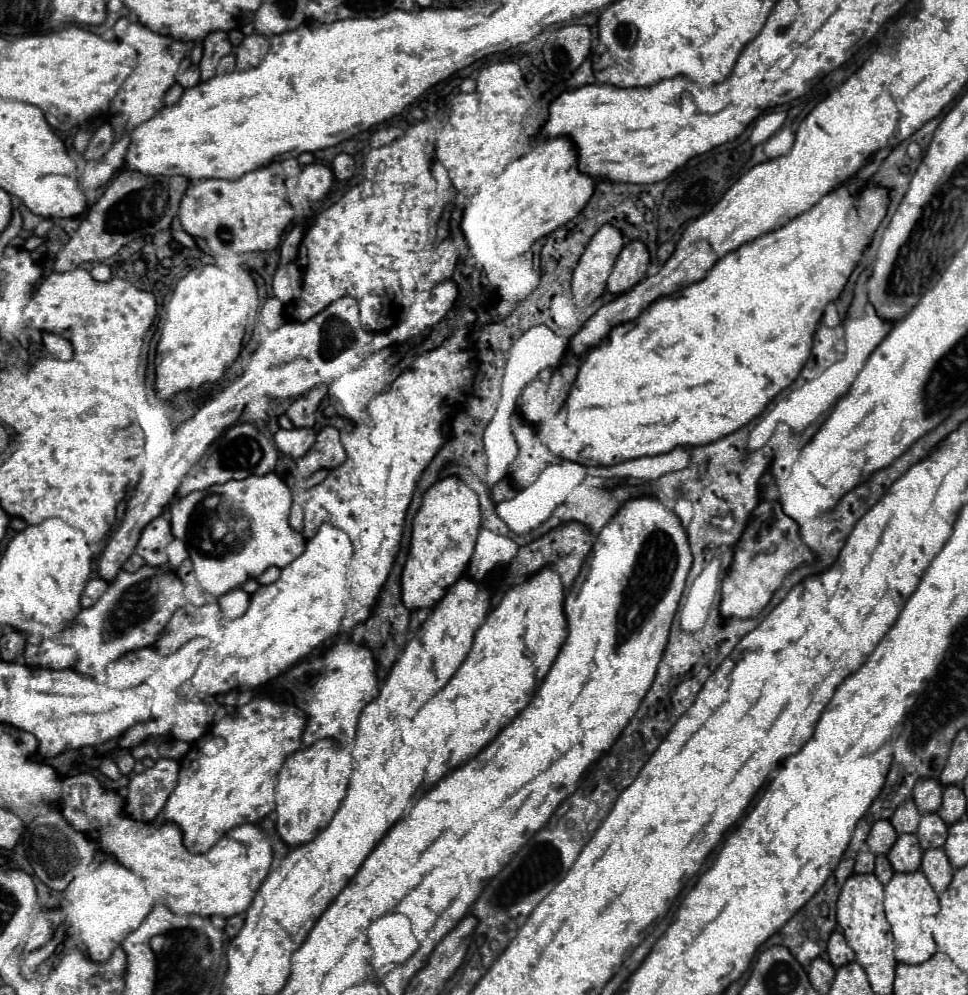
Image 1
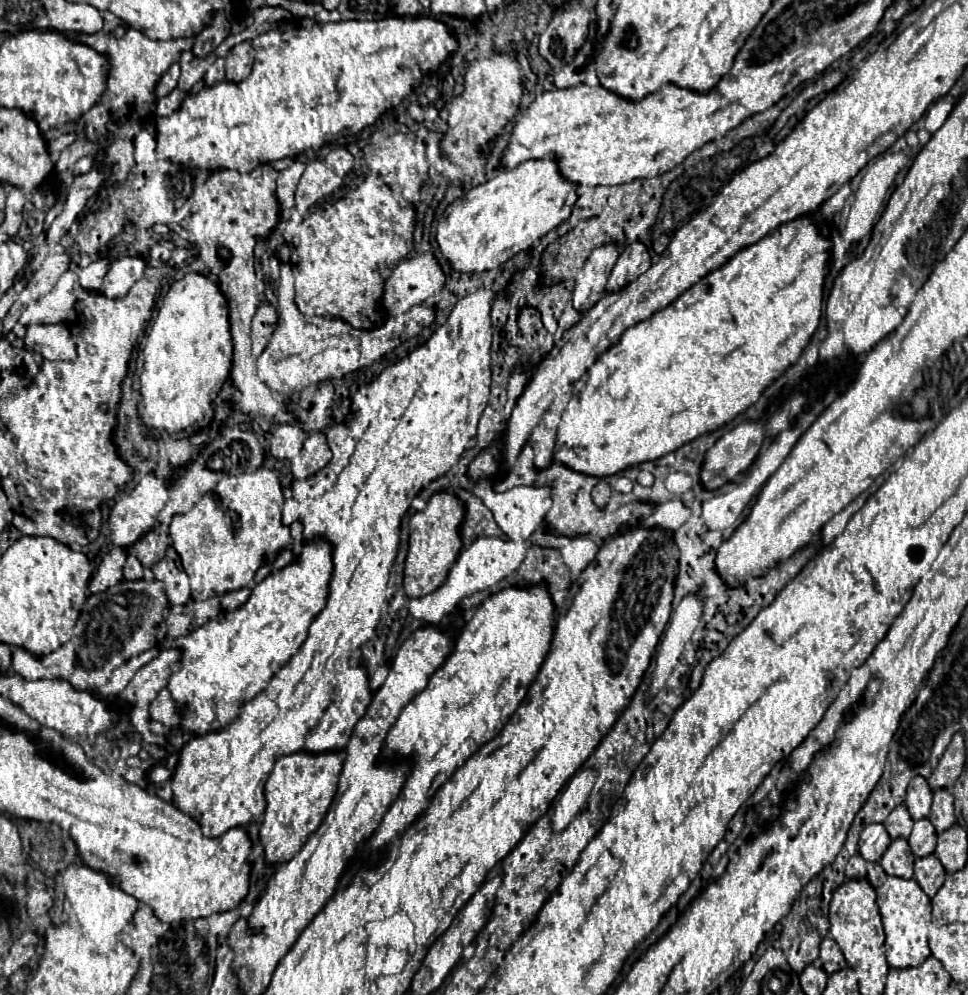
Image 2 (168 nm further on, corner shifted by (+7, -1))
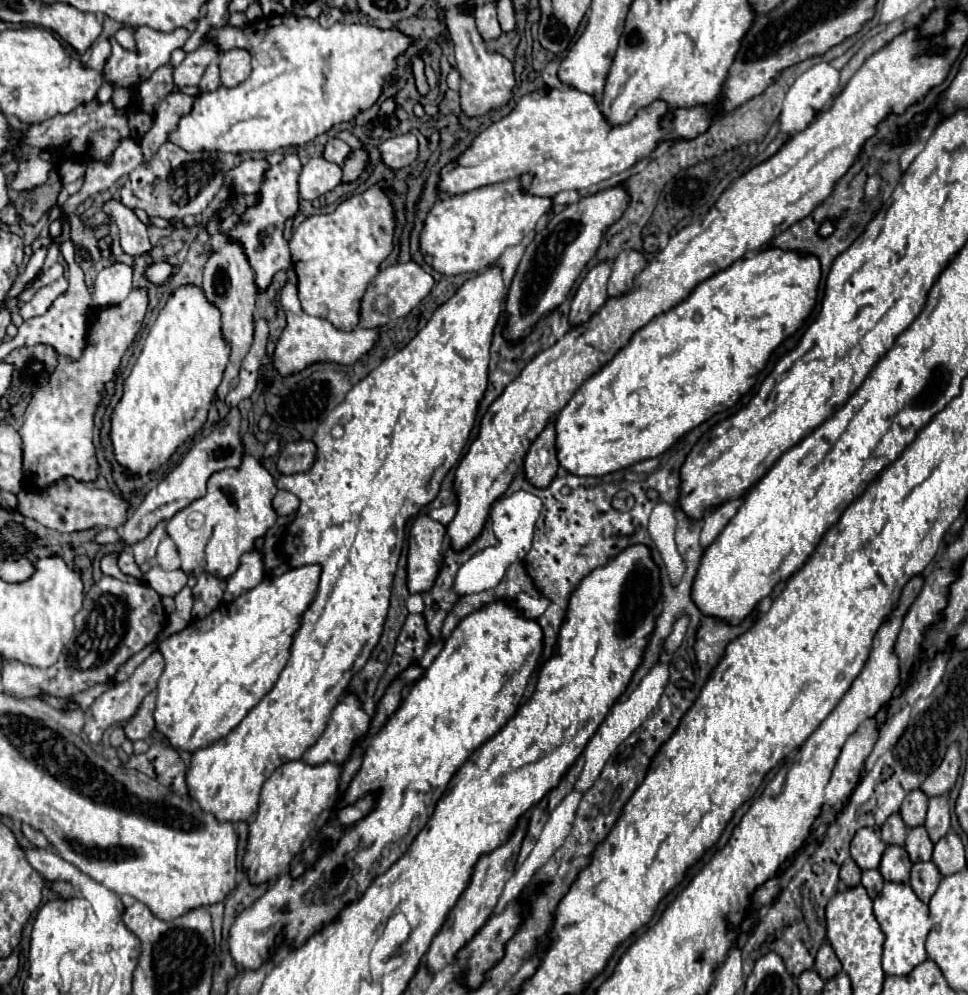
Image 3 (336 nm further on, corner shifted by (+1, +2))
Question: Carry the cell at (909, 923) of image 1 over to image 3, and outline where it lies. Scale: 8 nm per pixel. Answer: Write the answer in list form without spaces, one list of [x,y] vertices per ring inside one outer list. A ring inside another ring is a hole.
[[[884,883],[884,889],[874,899],[874,915],[884,933],[884,951],[882,951],[882,969],[886,975],[904,977],[916,965],[928,959],[924,941],[928,931],[932,929],[932,921],[928,915],[928,905],[922,903],[910,885],[904,883]]]

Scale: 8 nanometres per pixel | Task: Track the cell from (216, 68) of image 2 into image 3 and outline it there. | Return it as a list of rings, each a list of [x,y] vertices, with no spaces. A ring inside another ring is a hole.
[[[216,59],[206,67],[206,71],[204,71],[198,87],[200,87],[200,93],[216,91],[220,87],[220,71],[218,71],[218,61]]]

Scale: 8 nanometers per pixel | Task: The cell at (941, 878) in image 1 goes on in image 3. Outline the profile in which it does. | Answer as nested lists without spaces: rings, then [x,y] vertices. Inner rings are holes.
[[[920,861],[920,863],[914,863],[912,865],[912,871],[910,871],[910,887],[914,889],[914,893],[918,895],[920,901],[928,903],[930,897],[934,895],[934,891],[938,889],[938,883],[940,883],[942,875],[938,871],[938,867],[928,861]]]

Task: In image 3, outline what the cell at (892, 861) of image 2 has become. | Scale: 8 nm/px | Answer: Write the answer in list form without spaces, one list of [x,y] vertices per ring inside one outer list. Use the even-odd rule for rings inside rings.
[[[886,847],[880,867],[878,871],[884,875],[886,881],[894,881],[894,883],[908,883],[910,879],[910,859],[908,853],[904,851],[904,847]]]

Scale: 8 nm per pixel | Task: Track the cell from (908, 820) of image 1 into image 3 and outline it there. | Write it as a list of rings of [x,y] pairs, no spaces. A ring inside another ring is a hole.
[[[898,813],[890,815],[886,819],[886,823],[880,827],[880,837],[886,845],[902,845],[906,839],[906,833],[908,833],[908,827],[904,825],[904,821]]]

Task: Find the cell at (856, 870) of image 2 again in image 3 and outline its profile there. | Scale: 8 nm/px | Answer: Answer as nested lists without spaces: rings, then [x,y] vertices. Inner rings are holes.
[[[846,859],[842,863],[842,869],[840,869],[840,881],[844,883],[846,889],[852,889],[852,887],[858,887],[860,885],[860,869],[858,865],[852,861],[852,859]]]

